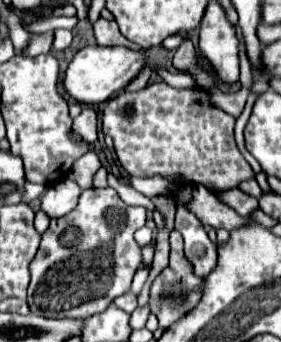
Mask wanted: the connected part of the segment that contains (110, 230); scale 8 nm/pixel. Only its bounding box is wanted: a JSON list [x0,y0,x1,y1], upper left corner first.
[28,188,146,318]

